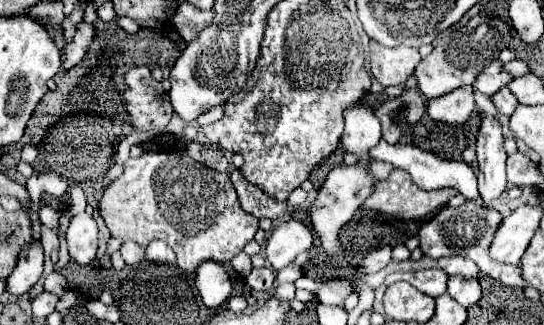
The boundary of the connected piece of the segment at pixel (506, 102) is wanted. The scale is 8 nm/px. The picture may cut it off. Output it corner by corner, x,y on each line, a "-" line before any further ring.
501,87
495,95
491,95
491,99
493,99
497,111
499,111
501,115
507,115
507,117
509,117
509,115
513,113
513,109
519,105
519,101
515,99
515,95
513,95
507,87

